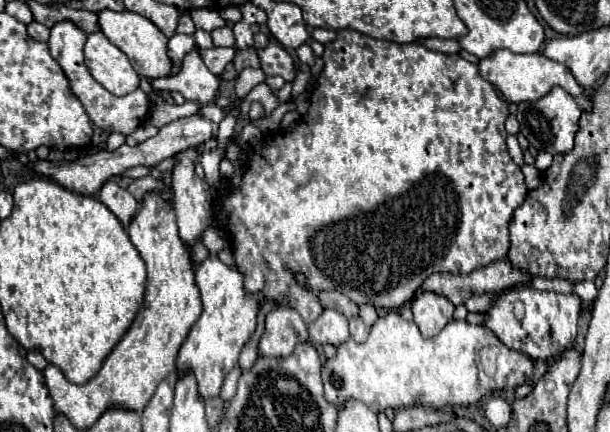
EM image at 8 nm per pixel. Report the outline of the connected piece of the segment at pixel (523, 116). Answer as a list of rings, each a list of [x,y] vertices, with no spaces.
[[[552,88],[552,92],[546,94],[542,100],[518,104],[516,112],[516,118],[520,120],[520,132],[526,136],[530,146],[534,146],[538,152],[548,152],[552,156],[566,154],[574,148],[574,138],[580,130],[580,116],[582,110],[574,102],[574,98],[562,88]]]

